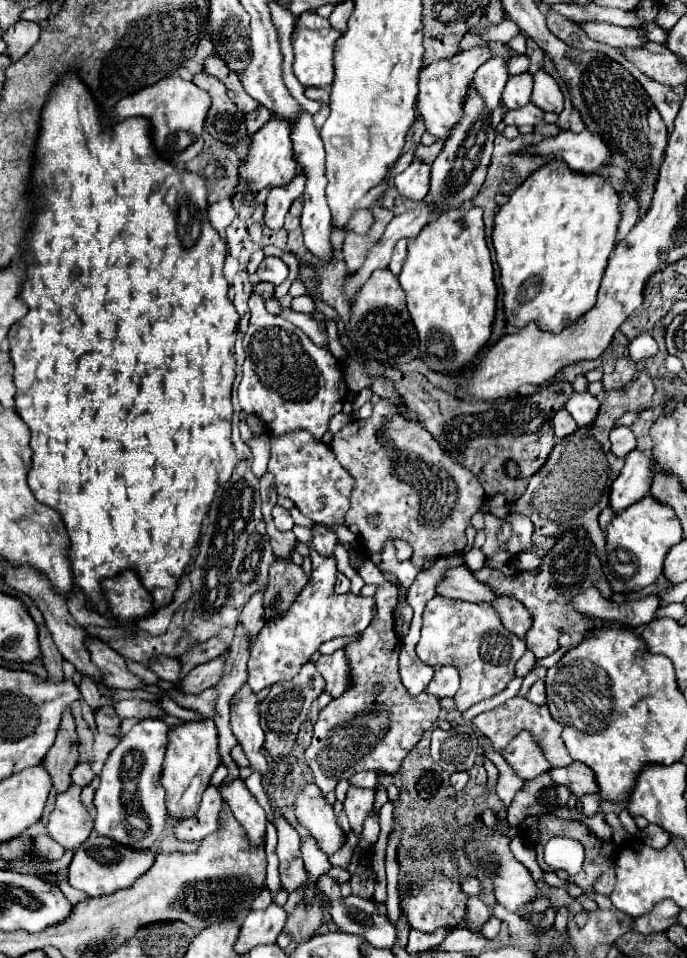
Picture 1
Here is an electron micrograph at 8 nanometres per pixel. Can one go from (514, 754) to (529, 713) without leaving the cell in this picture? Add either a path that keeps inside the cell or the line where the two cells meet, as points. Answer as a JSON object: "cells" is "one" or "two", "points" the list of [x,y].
{"cells":"two","points":[[502,753],[506,746],[520,732],[523,732],[523,729],[527,729],[553,767]]}

